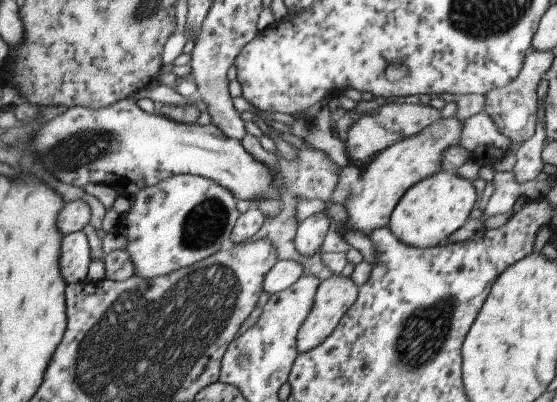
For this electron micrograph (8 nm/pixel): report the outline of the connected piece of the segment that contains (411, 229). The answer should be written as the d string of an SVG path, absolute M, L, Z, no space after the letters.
M439 171L409 187L393 209L388 227L393 236L407 246L438 247L468 221L471 210L476 207L477 198L472 180Z

